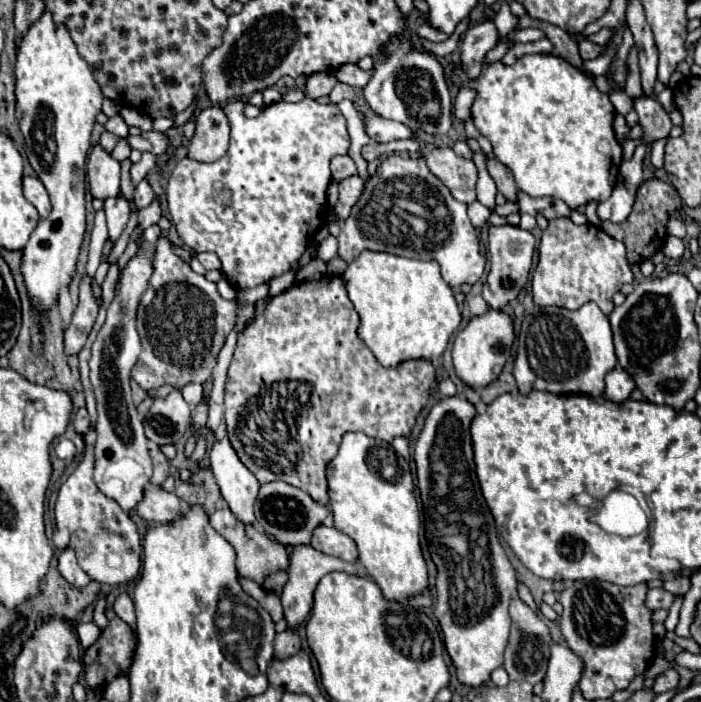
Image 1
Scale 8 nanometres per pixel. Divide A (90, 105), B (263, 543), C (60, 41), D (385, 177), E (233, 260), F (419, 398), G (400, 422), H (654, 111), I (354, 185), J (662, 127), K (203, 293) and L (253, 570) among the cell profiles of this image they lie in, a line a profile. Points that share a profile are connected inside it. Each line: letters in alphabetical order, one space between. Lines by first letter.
A C
B L
D
E
F G
H J
I
K

